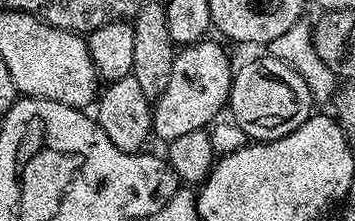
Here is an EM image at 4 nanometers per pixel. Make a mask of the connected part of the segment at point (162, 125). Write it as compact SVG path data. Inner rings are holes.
M205 37L199 43L187 44L176 51L176 60L170 72L170 81L162 95L156 99L152 109L152 135L169 141L185 136L194 130L205 130L208 122L228 105L228 94L232 88L234 63L224 52L225 44L211 43Z

